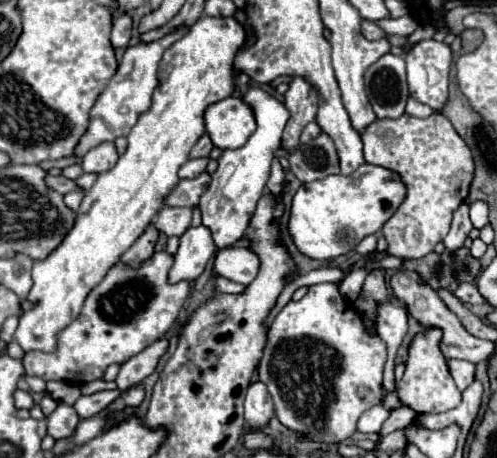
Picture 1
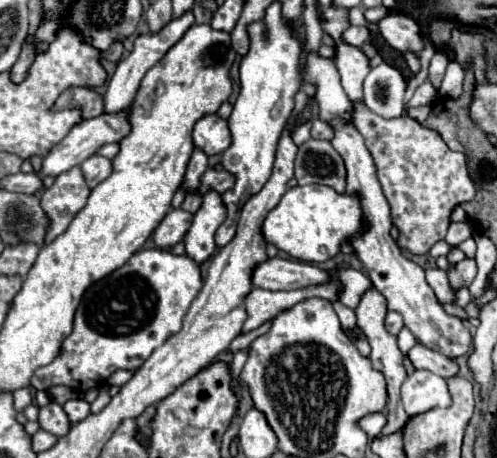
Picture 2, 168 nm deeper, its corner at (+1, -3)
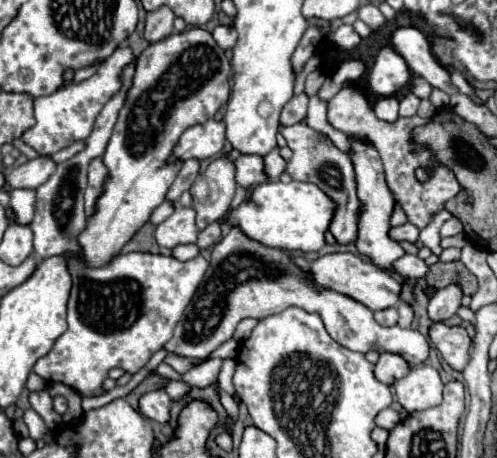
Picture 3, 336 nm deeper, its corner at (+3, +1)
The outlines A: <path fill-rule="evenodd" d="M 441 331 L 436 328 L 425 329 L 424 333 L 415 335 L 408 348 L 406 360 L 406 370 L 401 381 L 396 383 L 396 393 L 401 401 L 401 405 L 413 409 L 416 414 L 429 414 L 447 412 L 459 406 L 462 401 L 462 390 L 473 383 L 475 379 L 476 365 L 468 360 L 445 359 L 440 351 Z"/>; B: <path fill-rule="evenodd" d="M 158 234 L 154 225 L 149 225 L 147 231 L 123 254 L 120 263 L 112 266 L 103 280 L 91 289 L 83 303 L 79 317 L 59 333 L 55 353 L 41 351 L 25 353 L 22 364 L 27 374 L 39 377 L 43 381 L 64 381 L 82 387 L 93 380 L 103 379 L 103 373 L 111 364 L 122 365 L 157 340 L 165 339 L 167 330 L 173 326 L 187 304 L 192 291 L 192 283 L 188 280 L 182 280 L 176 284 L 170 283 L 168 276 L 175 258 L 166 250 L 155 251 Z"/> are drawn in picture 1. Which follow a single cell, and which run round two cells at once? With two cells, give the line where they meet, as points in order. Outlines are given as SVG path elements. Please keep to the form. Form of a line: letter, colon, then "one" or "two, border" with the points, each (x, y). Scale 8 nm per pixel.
A: two, border (447, 359), (446, 366), (451, 378), (461, 391)
B: two, border (154, 250), (146, 259), (138, 264), (120, 262)

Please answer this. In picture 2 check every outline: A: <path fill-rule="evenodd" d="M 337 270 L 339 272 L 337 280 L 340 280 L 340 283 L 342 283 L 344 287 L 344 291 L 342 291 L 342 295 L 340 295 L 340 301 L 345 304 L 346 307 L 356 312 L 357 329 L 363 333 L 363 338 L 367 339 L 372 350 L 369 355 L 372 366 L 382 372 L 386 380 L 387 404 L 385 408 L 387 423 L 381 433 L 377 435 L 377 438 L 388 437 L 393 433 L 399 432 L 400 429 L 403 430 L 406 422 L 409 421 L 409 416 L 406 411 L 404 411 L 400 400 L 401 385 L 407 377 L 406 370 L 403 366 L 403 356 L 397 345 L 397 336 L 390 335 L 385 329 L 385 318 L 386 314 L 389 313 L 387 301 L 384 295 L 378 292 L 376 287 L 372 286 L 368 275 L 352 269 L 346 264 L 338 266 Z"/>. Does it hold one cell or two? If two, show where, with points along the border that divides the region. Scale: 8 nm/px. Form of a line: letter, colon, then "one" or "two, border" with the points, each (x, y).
A: two, border (373, 286), (360, 297), (360, 300), (352, 309)

